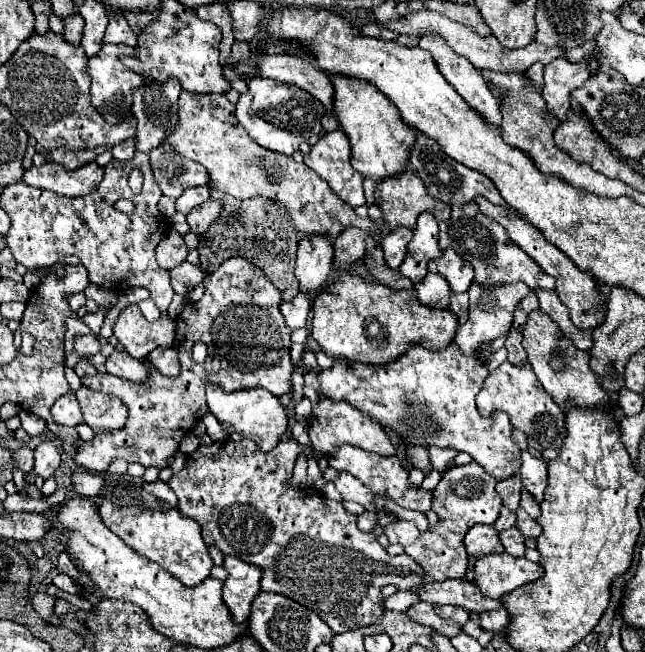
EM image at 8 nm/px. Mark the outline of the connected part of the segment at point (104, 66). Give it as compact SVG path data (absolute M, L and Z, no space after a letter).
M104 43L100 53L92 59L88 59L88 75L92 79L92 85L90 85L90 95L92 95L92 107L96 107L96 111L106 117L106 121L110 121L112 125L116 125L116 121L124 121L124 115L110 115L112 109L128 109L132 107L132 93L134 89L138 89L142 83L144 83L144 77L130 71L128 67L122 65L120 57L122 55L130 55L134 57L134 49L128 47L128 45L110 45L110 43Z

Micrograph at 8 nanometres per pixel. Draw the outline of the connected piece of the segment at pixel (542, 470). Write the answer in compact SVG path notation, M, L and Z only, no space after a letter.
M522 451L520 479L522 479L522 487L540 503L544 499L544 489L548 487L546 463L542 459L536 459L528 451Z

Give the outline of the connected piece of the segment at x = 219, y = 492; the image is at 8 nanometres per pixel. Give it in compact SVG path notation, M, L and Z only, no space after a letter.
M242 439L240 443L216 441L210 445L200 445L194 453L186 457L184 469L174 473L168 487L178 497L178 507L184 517L196 519L202 527L204 543L210 545L210 535L214 545L224 555L240 557L246 563L260 565L262 569L262 591L282 593L300 605L312 609L334 633L344 633L354 627L366 627L374 623L374 605L382 603L380 587L396 583L402 591L416 591L422 601L428 603L450 603L462 605L466 611L492 611L502 605L500 599L484 597L478 585L464 579L446 579L438 583L424 583L422 569L408 555L390 557L384 547L376 541L376 535L364 533L356 527L356 515L348 513L340 501L312 493L310 487L288 485L296 463L296 455L313 455L313 449L298 445L296 441L280 441L276 449L262 453L256 443Z

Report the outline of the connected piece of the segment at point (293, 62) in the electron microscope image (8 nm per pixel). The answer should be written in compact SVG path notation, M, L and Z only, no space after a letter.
M252 53L252 59L260 63L258 75L260 77L272 77L278 79L280 83L292 83L310 95L314 95L326 109L328 115L334 115L334 87L332 79L326 73L320 73L314 63L292 57L292 55L260 55Z

